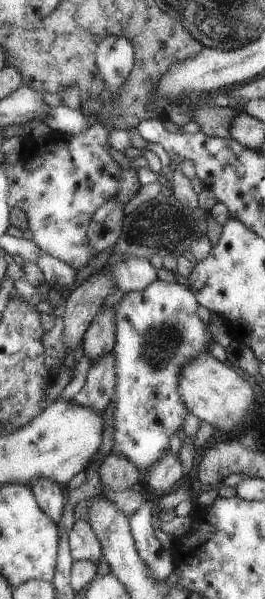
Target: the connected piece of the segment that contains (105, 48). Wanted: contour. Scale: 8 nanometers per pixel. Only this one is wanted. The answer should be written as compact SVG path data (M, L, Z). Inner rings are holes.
M107 35L96 49L96 67L109 92L125 84L135 63L135 52L126 37Z

